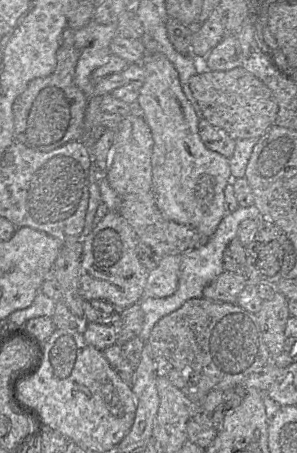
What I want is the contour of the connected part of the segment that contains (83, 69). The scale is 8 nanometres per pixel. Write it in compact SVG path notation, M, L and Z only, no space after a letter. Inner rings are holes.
M91 20L75 33L74 45L82 50L75 69L75 82L89 100L94 96L92 72L104 65L112 55L110 43L118 35L117 23L103 25Z

